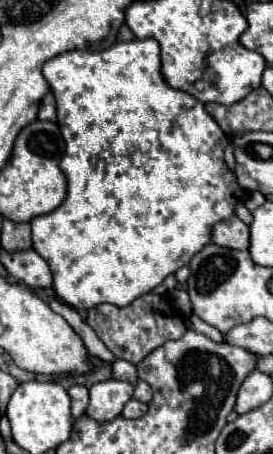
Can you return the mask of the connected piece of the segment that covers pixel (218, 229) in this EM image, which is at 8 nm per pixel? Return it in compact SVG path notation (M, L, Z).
M230 218L228 222L220 222L214 226L212 242L224 248L248 250L250 248L250 228L240 218Z

